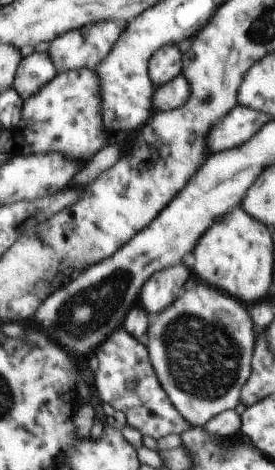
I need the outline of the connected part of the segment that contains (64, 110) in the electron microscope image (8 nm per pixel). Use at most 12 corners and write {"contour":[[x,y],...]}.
{"contour":[[58,73],[22,105],[34,153],[107,145],[99,74]]}

